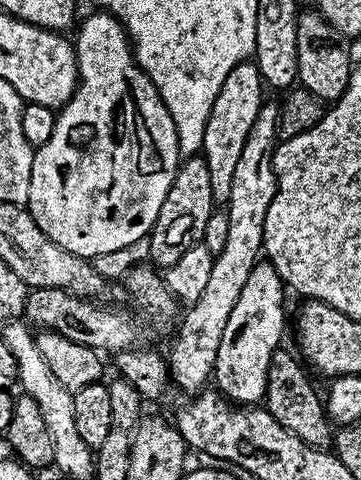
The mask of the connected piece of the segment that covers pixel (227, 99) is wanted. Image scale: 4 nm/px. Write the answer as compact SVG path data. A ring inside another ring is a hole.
M237 64L228 74L228 78L224 78L224 86L220 86L216 102L212 102L208 126L204 126L201 155L205 156L208 162L208 175L212 178L212 194L215 201L226 202L229 198L236 162L239 161L248 132L256 122L257 112L264 103L262 88L264 89L264 81L257 64Z

